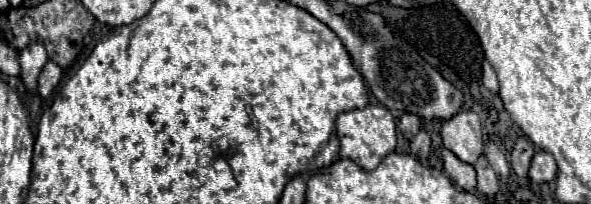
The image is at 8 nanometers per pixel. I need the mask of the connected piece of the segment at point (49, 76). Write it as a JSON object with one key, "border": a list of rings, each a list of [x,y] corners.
{"border":[[[49,61],[39,75],[39,95],[43,99],[47,99],[51,95],[51,91],[55,89],[55,85],[59,83],[59,79],[61,79],[61,69],[53,61]]]}

